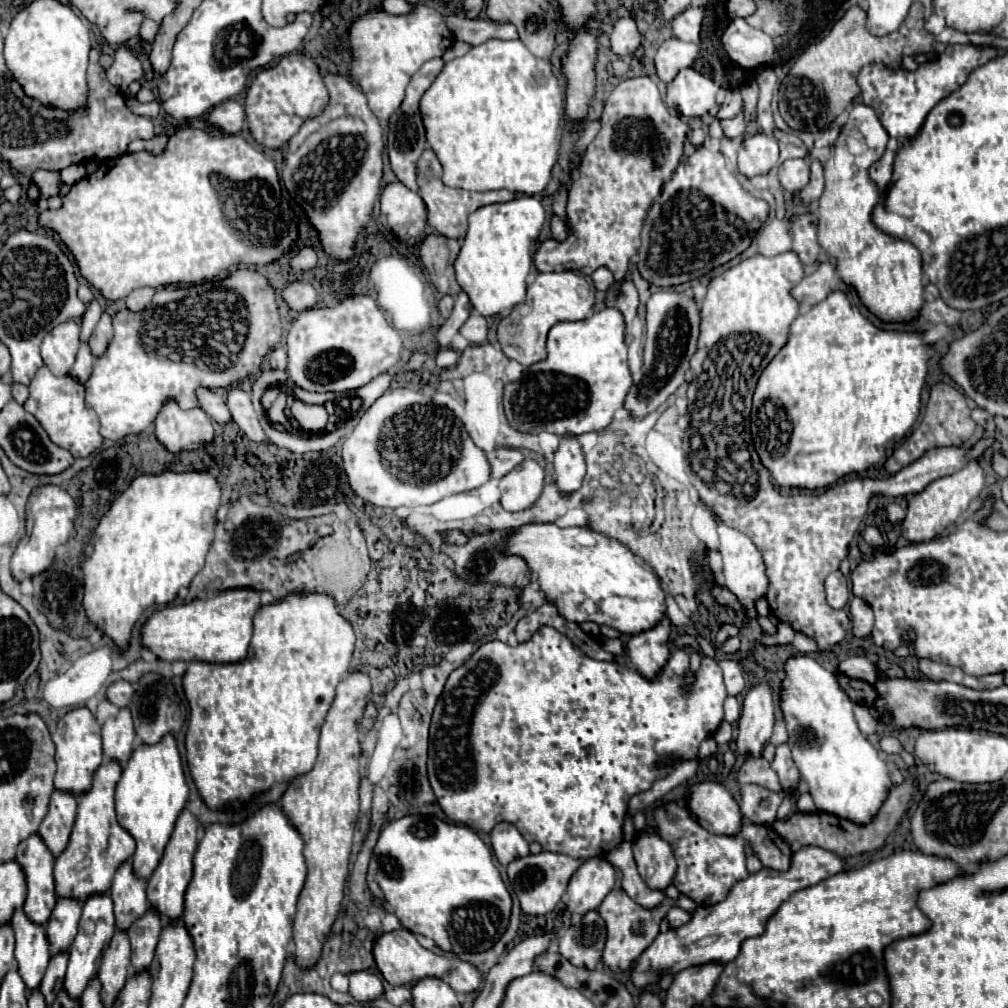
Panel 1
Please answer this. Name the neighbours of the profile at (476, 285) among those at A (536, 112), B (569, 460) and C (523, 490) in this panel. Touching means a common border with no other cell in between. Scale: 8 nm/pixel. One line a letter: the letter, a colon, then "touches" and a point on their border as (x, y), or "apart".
A: touches (527, 195)
B: apart
C: apart

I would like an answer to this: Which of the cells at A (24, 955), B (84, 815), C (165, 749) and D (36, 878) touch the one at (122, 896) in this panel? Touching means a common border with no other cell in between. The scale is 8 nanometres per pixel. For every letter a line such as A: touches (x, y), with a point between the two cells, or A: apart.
A: apart
B: touches (115, 872)
C: touches (135, 873)
D: apart

